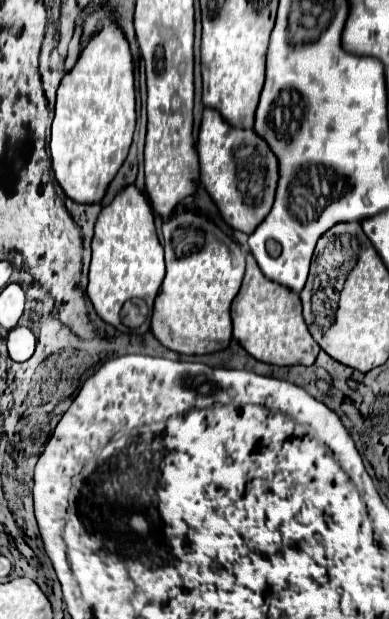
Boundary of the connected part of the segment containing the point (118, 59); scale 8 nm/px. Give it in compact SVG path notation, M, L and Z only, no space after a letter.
M116 22L104 24L104 28L86 44L76 66L62 78L56 98L56 116L52 122L50 154L54 176L64 194L80 204L102 202L108 184L120 170L132 144L136 126L136 90L134 90L134 66L128 40Z

